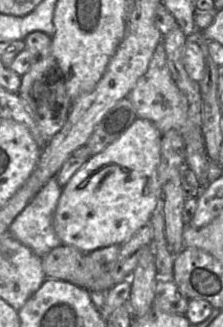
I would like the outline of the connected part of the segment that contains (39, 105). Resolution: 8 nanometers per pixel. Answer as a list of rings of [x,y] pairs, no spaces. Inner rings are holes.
[[[34,31],[29,33],[24,41],[35,60],[27,73],[21,76],[18,94],[25,102],[41,134],[49,141],[65,125],[72,100],[67,94],[63,73],[51,53],[52,38],[43,32]]]

